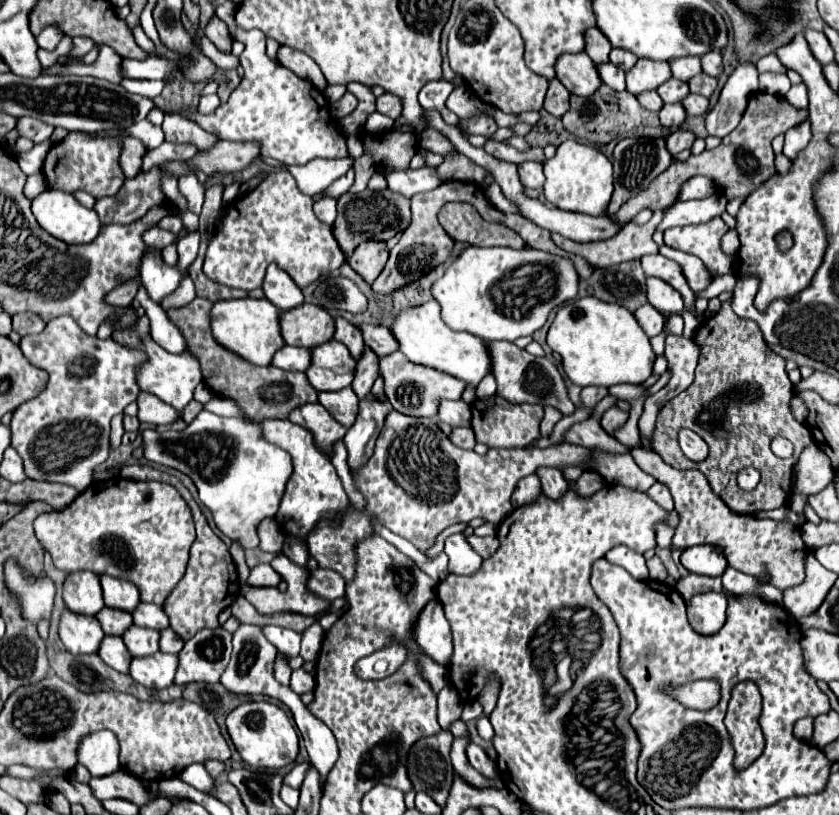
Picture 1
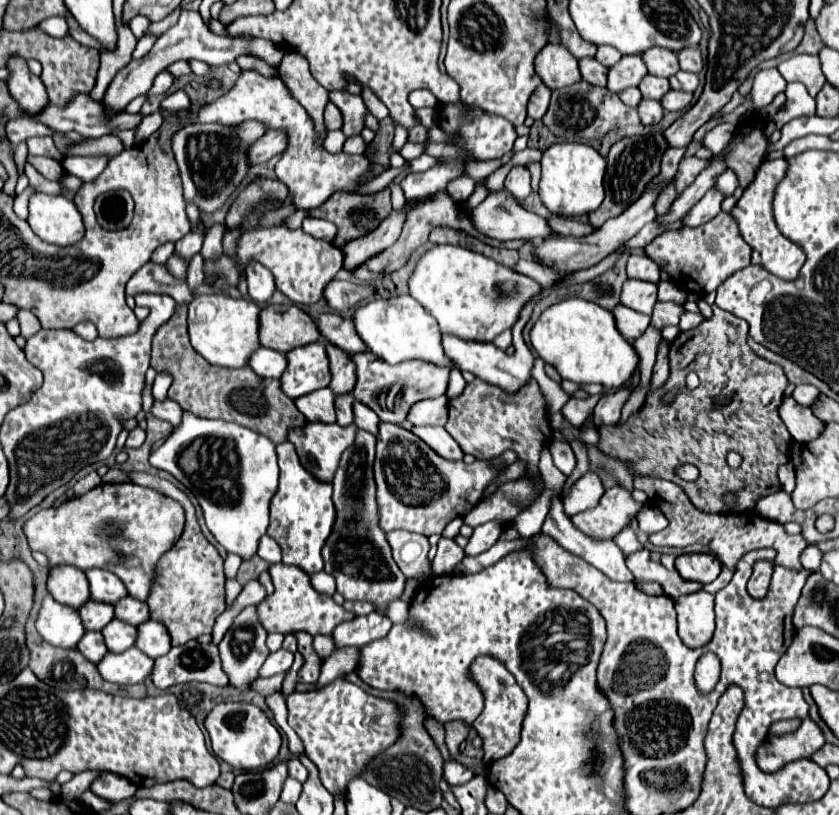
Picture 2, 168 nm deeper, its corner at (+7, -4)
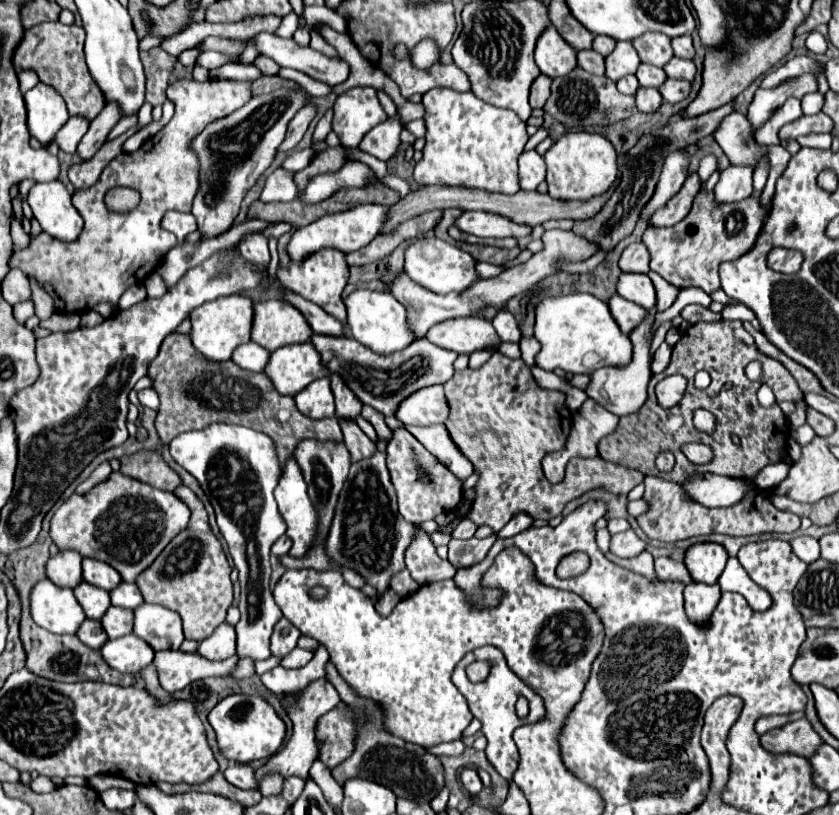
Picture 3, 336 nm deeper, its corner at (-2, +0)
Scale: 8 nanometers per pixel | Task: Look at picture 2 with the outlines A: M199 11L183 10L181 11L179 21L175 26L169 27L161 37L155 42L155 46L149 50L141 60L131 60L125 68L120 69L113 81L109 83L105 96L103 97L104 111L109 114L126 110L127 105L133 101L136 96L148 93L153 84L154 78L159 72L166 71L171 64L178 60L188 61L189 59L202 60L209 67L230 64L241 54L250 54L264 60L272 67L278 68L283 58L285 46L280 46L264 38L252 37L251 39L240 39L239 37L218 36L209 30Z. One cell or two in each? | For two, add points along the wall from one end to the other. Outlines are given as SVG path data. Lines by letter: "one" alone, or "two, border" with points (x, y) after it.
A: one

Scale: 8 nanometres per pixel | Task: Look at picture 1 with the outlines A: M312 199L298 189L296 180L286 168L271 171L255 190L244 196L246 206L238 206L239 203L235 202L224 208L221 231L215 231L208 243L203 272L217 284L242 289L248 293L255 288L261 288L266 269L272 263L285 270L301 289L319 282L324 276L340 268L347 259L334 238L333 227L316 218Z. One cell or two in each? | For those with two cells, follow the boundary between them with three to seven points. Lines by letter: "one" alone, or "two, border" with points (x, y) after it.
A: one

